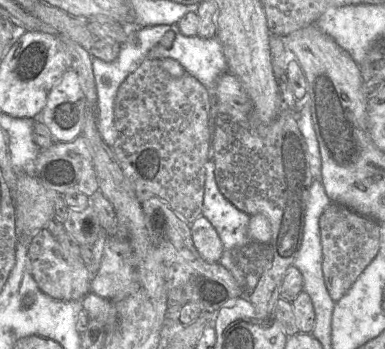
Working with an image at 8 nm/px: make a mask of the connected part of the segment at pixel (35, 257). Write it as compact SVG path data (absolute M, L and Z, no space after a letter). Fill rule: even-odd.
M47 228L40 229L27 247L32 276L39 289L49 297L60 301L82 300L90 291L93 274L84 263L69 263L60 244Z

